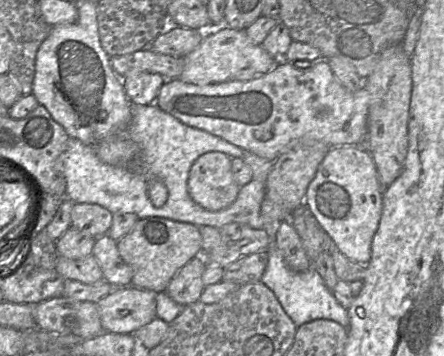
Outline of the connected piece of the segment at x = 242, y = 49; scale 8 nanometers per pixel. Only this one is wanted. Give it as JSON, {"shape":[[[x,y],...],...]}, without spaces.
{"shape":[[[224,25],[205,32],[199,46],[183,58],[184,69],[178,78],[199,86],[248,80],[272,71],[280,63],[280,58],[272,57],[261,45],[254,44],[245,30],[230,29]]]}

